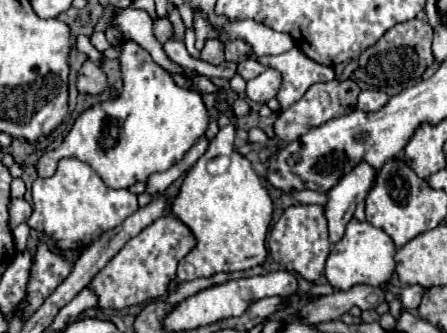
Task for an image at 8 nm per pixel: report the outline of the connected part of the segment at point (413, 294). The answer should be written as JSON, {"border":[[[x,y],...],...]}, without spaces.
{"border":[[[390,282],[386,284],[385,290],[391,292],[401,302],[404,309],[417,309],[422,300],[425,289],[420,285],[398,288]]]}

